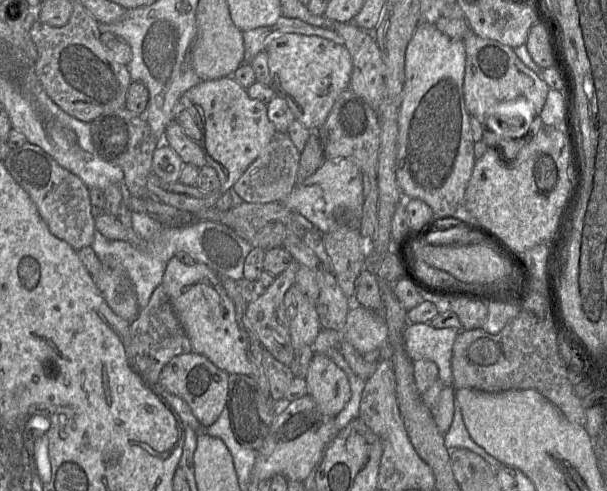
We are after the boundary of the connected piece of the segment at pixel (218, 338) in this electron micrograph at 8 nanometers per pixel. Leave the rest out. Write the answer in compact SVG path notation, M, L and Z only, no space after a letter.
M173 257L167 263L161 284L190 340L192 351L205 356L228 374L251 375L247 341L238 327L234 304L217 274L203 263L186 265Z

